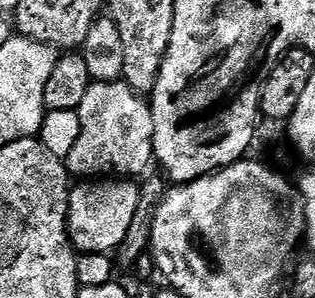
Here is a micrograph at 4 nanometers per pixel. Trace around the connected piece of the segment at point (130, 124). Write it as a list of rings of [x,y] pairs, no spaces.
[[[122,80],[118,82],[92,81],[89,92],[85,92],[85,100],[81,100],[78,111],[81,120],[81,136],[77,136],[77,144],[73,144],[73,152],[69,152],[69,156],[65,159],[68,175],[79,180],[103,180],[108,176],[114,176],[116,179],[130,179],[132,176],[137,176],[135,174],[142,175],[148,169],[146,166],[152,165],[155,156],[153,112],[144,95],[136,94]]]

